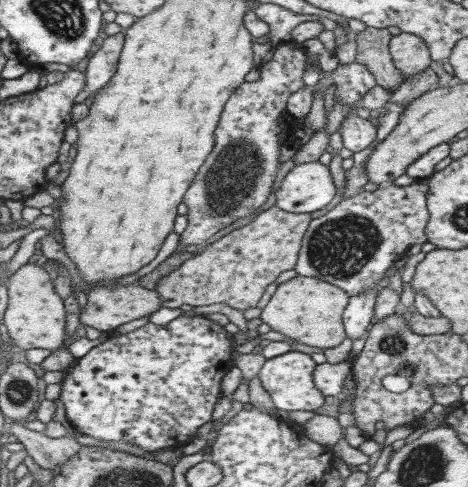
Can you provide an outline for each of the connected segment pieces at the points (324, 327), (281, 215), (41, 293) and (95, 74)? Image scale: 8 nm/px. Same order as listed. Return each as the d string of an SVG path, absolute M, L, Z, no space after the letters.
M296 276L278 285L260 318L276 330L297 342L323 350L338 346L346 339L343 312L348 306L349 294L342 288L314 277Z
M276 205L258 214L250 224L219 238L160 279L155 291L162 296L162 307L177 309L182 304L195 307L218 302L242 312L256 307L266 288L282 272L296 266L304 234L312 220L311 214L288 213Z
M34 263L22 265L8 280L8 305L2 320L4 334L23 350L43 348L57 350L66 338L66 308L62 297L55 291L50 275Z
M123 31L106 37L100 49L88 60L85 71L86 85L83 92L74 99L74 105L89 102L97 91L114 77L125 36Z

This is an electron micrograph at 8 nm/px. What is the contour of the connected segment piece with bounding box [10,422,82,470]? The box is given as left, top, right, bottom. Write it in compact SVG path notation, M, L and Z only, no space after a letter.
M15 422L10 428L12 434L20 438L19 442L24 443L27 454L40 468L53 470L55 466L62 466L73 454L76 454L81 445L74 437L75 433L60 438L51 438L42 431L34 431L25 428Z

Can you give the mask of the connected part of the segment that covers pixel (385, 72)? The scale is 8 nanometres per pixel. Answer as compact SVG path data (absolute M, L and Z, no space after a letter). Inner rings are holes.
M366 27L358 33L356 62L365 66L375 77L377 85L393 93L404 82L389 51L389 40L393 35L388 29Z

